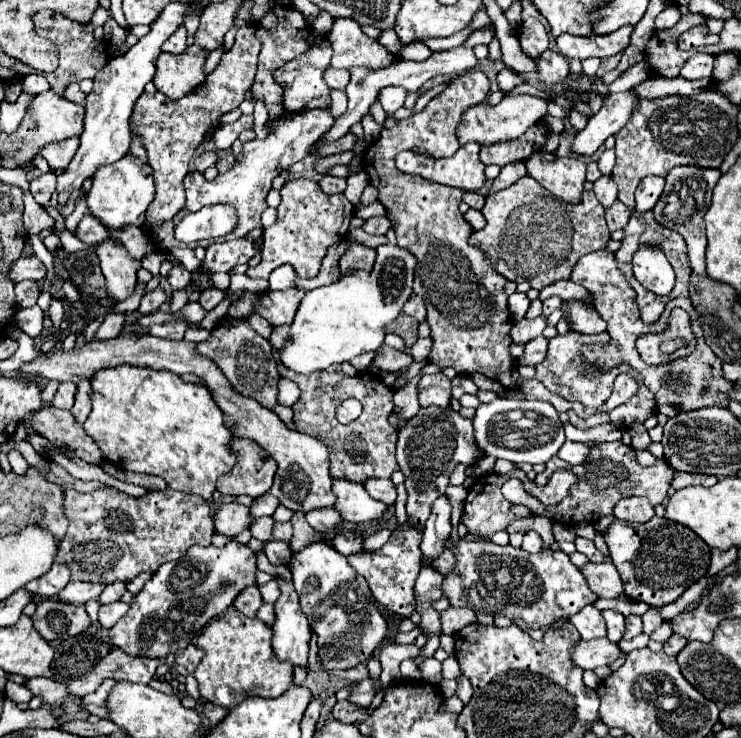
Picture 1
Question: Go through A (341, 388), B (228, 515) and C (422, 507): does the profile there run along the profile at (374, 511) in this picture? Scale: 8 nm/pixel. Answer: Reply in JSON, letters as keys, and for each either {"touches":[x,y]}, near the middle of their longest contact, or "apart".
{"A":{"touches":[349,480]},"B":"apart","C":"apart"}

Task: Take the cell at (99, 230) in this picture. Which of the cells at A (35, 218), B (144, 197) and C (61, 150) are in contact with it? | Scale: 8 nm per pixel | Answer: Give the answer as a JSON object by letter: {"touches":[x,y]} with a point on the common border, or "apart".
{"A":"apart","B":{"touches":[97,219]},"C":"apart"}

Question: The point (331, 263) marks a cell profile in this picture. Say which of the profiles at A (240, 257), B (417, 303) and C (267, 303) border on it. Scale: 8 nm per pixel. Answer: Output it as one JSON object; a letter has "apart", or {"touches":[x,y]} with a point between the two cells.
{"A":"apart","B":"apart","C":{"touches":[300,288]}}

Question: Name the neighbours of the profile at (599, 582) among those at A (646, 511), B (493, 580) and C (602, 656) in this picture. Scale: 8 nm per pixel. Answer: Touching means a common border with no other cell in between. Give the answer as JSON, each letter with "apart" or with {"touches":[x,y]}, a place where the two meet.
{"A":"apart","B":{"touches":[587,583]},"C":"apart"}

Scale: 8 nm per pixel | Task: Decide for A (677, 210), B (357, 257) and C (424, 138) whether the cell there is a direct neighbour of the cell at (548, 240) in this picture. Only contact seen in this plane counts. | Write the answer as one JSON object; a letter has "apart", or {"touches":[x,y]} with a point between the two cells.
{"A":"apart","B":"apart","C":{"touches":[486,257]}}

